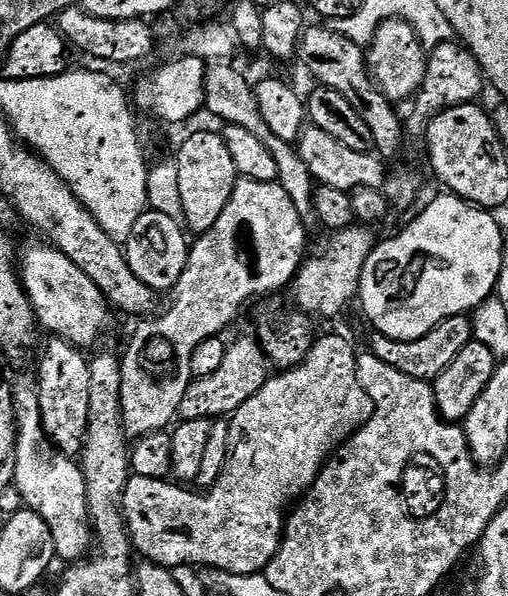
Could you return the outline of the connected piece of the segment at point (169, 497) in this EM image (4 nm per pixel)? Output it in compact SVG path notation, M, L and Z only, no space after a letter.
M325 335L316 340L312 349L309 351L309 356L305 358L304 363L300 363L297 367L290 367L288 369L282 370L280 373L277 373L277 376L266 378L265 384L263 385L263 389L259 389L259 393L255 393L255 397L251 397L251 401L247 401L247 405L243 405L233 416L231 417L231 427L234 432L242 431L245 436L242 437L241 440L234 442L232 444L230 453L229 453L229 460L223 465L223 473L219 476L216 483L213 484L212 487L208 488L204 493L200 490L192 489L193 491L185 491L189 489L182 489L176 482L173 481L166 481L164 479L152 479L151 477L139 477L138 475L133 475L127 481L127 489L123 495L123 501L121 502L121 510L125 512L125 523L129 526L129 537L133 541L133 546L135 548L136 554L138 556L144 557L148 562L151 563L158 563L161 567L167 568L174 568L174 567L184 567L186 565L194 568L194 569L212 569L215 571L226 571L227 573L231 573L232 575L260 575L264 572L265 567L268 563L273 560L275 557L275 553L281 547L281 537L285 533L285 520L287 518L287 508L290 505L296 504L298 500L300 500L301 496L305 494L306 491L309 490L309 487L314 481L317 480L317 474L321 471L321 468L326 459L329 458L330 455L333 454L334 451L337 450L341 444L345 443L353 434L358 431L359 428L366 426L374 418L374 405L371 401L371 397L364 392L363 385L360 384L359 377L357 376L357 358L358 352L353 352L353 347L351 344L348 343L347 340L344 339L341 335Z

